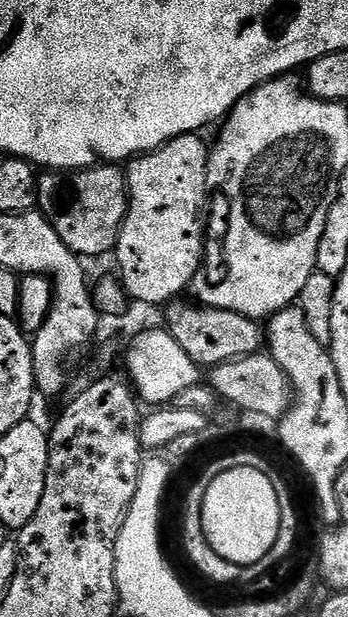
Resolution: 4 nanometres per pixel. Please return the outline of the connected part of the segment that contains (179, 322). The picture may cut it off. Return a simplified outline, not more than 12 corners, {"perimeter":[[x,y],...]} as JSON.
{"perimeter":[[167,304],[166,329],[211,369],[265,346],[257,320]]}

